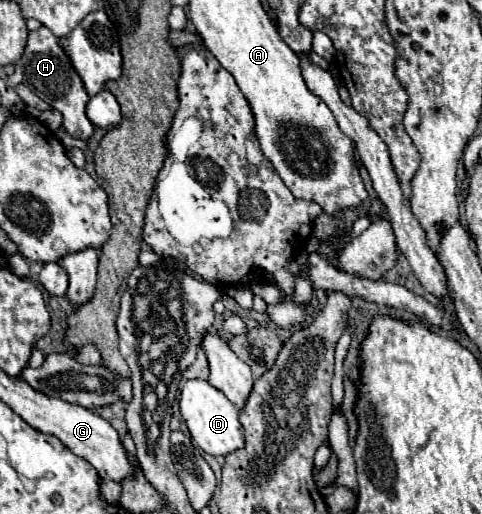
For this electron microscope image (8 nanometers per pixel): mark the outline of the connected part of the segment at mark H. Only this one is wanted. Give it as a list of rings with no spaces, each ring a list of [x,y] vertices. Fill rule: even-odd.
[[[39,26],[37,30],[29,32],[29,40],[25,46],[25,52],[21,56],[21,64],[25,68],[25,78],[23,84],[31,88],[43,102],[47,102],[51,108],[59,110],[63,114],[63,128],[73,136],[73,138],[91,138],[95,132],[95,126],[89,122],[85,116],[85,106],[89,102],[89,96],[83,88],[81,78],[69,64],[65,52],[59,46],[59,40],[51,34],[49,28]]]

